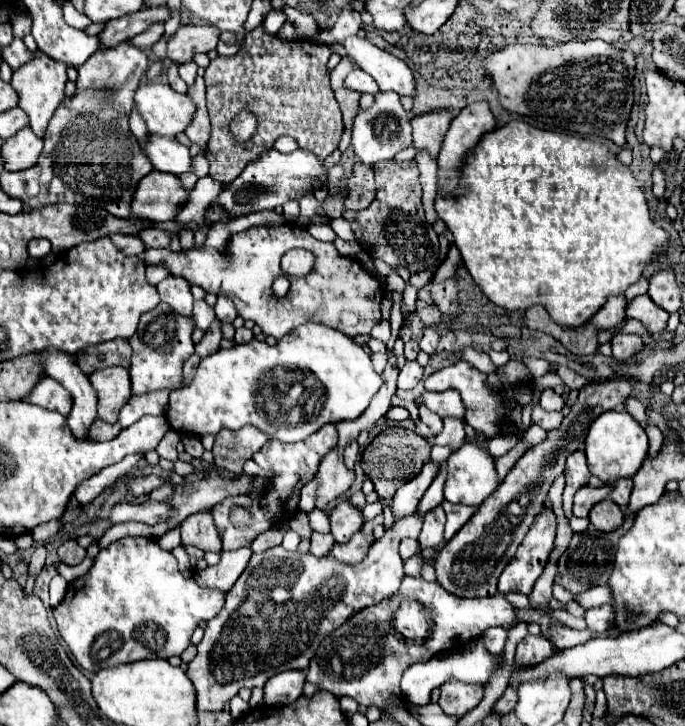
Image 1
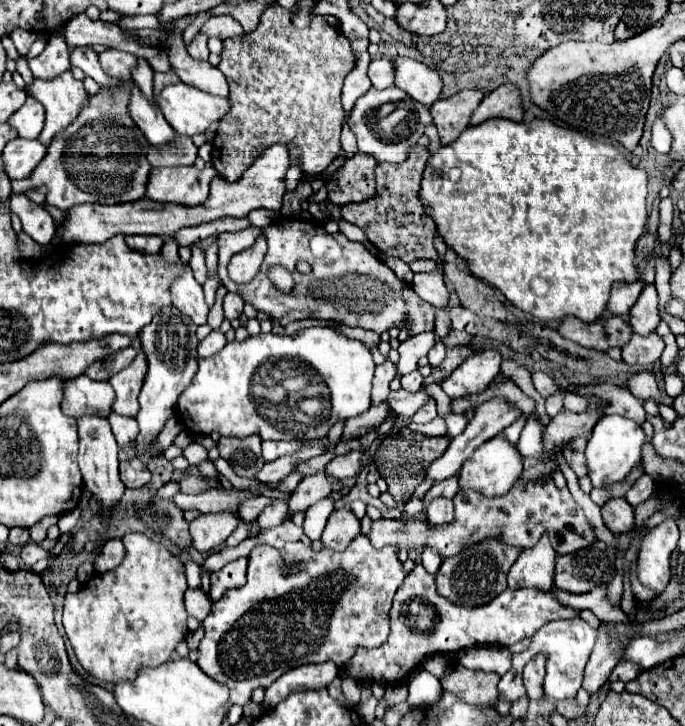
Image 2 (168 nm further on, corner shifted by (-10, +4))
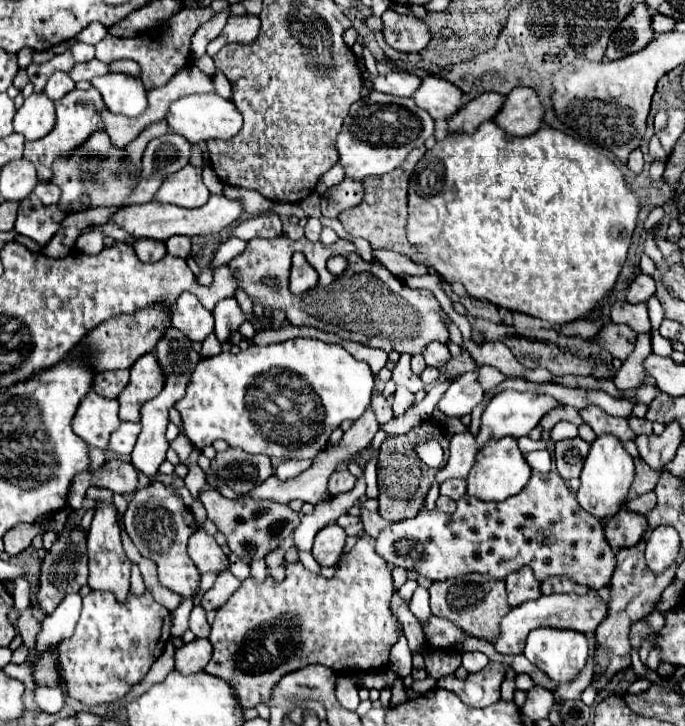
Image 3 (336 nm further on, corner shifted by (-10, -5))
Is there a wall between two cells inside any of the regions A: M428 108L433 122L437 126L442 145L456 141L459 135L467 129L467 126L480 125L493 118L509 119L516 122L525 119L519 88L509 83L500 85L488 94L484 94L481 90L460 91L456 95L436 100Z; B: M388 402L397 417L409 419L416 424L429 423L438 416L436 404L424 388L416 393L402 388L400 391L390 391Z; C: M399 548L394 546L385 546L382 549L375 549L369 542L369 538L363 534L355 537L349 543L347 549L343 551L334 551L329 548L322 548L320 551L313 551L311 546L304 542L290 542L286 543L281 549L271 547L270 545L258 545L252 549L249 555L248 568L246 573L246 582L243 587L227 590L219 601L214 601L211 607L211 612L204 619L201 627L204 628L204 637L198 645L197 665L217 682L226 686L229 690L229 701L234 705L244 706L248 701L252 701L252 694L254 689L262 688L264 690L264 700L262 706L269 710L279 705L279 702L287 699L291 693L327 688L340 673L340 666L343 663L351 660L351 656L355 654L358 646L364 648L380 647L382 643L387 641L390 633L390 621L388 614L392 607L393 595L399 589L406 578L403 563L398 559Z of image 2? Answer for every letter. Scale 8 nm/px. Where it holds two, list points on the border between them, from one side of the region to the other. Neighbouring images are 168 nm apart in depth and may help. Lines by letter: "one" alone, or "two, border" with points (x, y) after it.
A: two, border (484, 94), (469, 117), (470, 125)
B: two, border (432, 399), (424, 404), (410, 420)
C: two, border (339, 666), (332, 660), (295, 666), (284, 672), (263, 689)

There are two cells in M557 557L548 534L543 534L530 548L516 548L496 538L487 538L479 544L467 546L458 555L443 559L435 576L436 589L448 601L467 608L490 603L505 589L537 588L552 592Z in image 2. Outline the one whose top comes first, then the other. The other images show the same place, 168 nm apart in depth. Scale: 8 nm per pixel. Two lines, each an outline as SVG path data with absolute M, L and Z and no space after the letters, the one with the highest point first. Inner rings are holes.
M543 534L539 542L524 548L507 575L508 589L537 588L552 592L556 558L548 534Z
M487 538L479 541L479 544L469 545L458 555L442 560L435 576L436 589L442 597L462 607L476 608L490 603L508 589L507 575L523 550L524 548L503 544L503 541L500 542L496 538Z

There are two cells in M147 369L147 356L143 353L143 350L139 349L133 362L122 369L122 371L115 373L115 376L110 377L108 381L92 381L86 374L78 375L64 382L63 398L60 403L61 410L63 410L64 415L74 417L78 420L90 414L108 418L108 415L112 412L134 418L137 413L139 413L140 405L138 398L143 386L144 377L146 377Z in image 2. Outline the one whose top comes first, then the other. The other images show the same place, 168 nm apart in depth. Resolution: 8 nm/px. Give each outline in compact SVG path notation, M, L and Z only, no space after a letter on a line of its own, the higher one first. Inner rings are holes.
M139 349L130 365L108 379L115 392L112 412L126 417L136 417L140 408L138 398L147 369L147 356L143 353L143 350Z
M83 374L64 382L60 407L64 415L78 420L90 414L108 418L114 399L115 392L108 381L92 381Z

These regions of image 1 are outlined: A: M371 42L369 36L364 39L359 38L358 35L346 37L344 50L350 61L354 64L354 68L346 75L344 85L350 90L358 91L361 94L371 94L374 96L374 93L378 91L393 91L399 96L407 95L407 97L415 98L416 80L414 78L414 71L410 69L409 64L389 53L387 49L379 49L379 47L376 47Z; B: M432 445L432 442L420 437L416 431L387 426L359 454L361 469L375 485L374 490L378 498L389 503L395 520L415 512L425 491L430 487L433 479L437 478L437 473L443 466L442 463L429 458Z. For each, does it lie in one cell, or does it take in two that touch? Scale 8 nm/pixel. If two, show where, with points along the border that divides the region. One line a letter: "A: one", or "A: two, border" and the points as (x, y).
A: two, border (354, 66), (356, 65), (364, 70), (374, 80), (380, 90)
B: two, border (429, 458), (420, 470), (394, 493), (390, 502)

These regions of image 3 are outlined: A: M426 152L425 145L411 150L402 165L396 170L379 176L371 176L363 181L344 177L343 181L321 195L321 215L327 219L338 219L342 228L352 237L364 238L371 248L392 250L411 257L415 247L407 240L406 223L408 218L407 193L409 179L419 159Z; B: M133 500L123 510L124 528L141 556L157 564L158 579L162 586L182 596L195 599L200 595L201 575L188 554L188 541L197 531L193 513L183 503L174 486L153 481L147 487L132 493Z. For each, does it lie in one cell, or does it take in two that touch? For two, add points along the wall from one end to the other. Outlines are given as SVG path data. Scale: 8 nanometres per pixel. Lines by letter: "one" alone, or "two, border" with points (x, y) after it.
A: two, border (362, 181), (362, 199), (358, 204), (345, 209), (338, 218)
B: one

